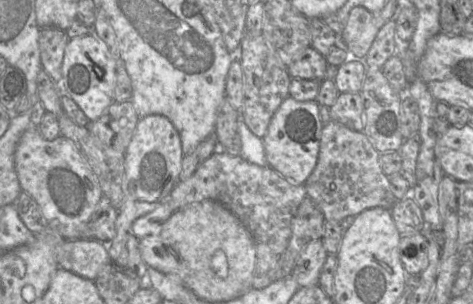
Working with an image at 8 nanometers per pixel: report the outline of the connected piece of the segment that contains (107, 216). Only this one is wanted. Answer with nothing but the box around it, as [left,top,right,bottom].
[78,196,118,246]

